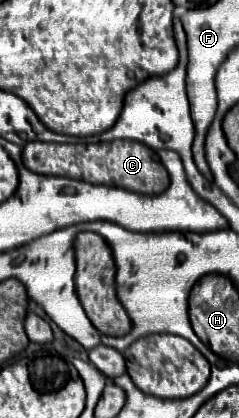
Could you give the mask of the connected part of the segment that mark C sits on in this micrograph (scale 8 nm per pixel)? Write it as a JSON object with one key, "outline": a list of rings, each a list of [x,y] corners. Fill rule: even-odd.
{"outline":[[[112,140],[100,144],[50,144],[28,142],[22,148],[22,162],[32,172],[44,172],[52,176],[66,176],[92,184],[106,184],[126,188],[138,194],[160,194],[168,188],[170,178],[162,166],[158,154],[136,140]]]}

